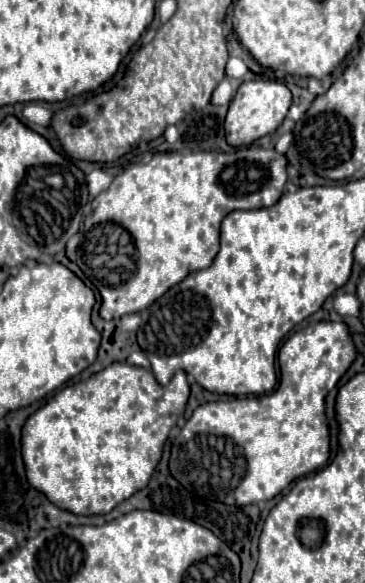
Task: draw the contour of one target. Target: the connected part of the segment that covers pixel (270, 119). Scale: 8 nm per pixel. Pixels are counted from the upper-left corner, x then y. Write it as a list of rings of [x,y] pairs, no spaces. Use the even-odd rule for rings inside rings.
[[[245,81],[227,111],[227,119],[225,119],[225,135],[227,135],[227,143],[233,147],[241,147],[241,145],[249,145],[269,133],[273,133],[285,119],[287,111],[291,107],[291,91],[277,81]]]

